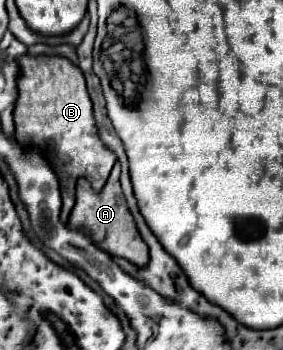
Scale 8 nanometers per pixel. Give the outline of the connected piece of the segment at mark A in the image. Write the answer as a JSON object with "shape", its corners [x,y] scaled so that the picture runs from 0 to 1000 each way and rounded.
{"shape":[[[417,466],[403,471],[403,483],[396,483],[396,494],[389,494],[389,506],[382,506],[382,517],[353,551],[332,551],[318,523],[304,511],[283,511],[276,534],[269,534],[269,586],[247,609],[240,649],[247,654],[297,654],[304,666],[318,666],[318,683],[332,689],[332,700],[346,700],[360,717],[375,717],[403,734],[452,740],[481,763],[509,769],[523,757],[523,706],[495,683],[488,654],[473,643],[473,626],[445,597],[445,574],[438,574],[417,511],[424,511]]]}

